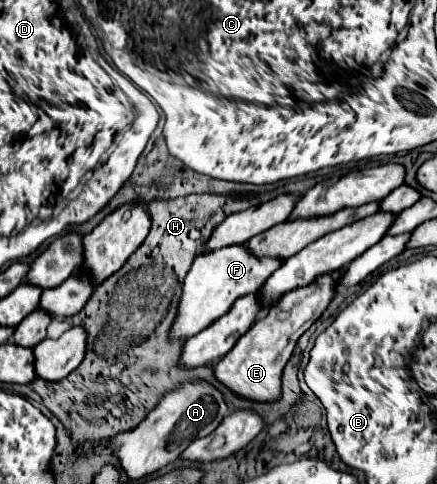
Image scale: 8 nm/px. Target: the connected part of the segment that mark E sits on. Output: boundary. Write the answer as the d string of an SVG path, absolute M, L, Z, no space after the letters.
M341 270L333 272L333 276L321 276L321 280L313 280L309 288L297 288L297 292L287 292L281 296L281 300L277 300L277 308L267 308L265 314L249 328L249 332L237 340L235 348L215 366L217 380L243 398L257 402L277 400L281 396L281 372L289 362L299 336L309 330L311 324L327 310L337 294L337 284L343 274L345 272Z

